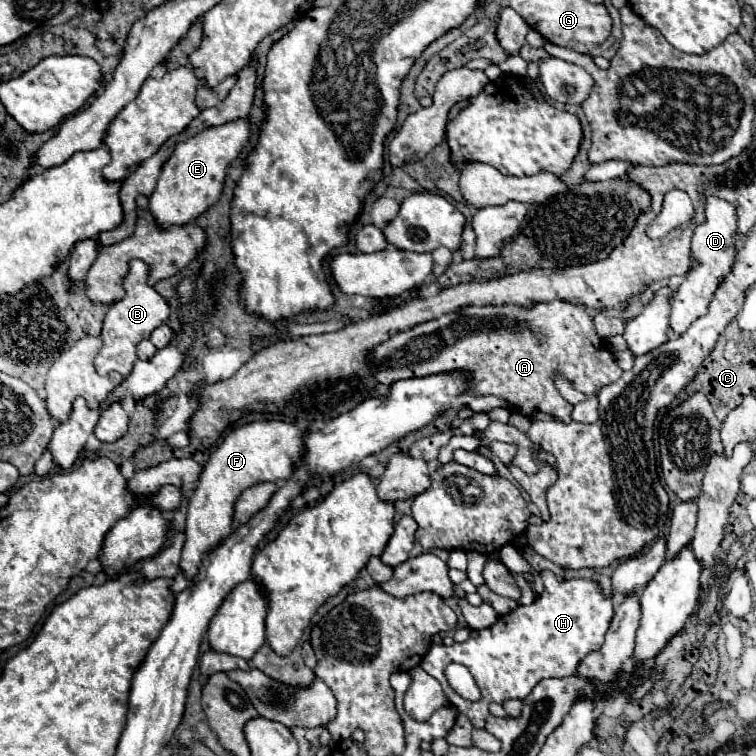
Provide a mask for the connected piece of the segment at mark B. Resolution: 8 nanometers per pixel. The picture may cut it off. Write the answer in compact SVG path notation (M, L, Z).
M131 260L127 276L123 276L125 296L121 300L113 302L105 314L103 330L101 330L103 346L95 358L95 368L101 376L107 376L109 372L119 372L119 374L127 376L133 370L133 364L137 360L135 346L141 340L149 338L149 334L169 318L167 302L147 284L147 272L149 272L149 268L145 262Z

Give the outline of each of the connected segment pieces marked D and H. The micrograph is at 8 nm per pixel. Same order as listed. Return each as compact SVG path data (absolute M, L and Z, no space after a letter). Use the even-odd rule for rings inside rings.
M709 196L705 216L707 216L707 220L695 228L693 244L691 244L691 252L693 252L695 260L699 262L699 266L687 272L685 280L681 282L681 286L677 288L675 298L673 298L673 306L671 306L673 336L679 336L681 332L685 332L695 318L699 318L707 312L707 306L709 306L715 290L719 288L721 280L725 278L725 274L729 272L729 268L733 264L733 256L735 256L737 248L743 244L743 236L737 236L735 208L729 202Z
M543 570L541 578L545 590L531 606L517 606L513 612L499 616L493 626L473 630L469 640L461 644L433 644L421 662L421 668L443 686L449 704L457 708L457 712L465 714L473 728L485 728L491 714L491 702L503 704L513 698L525 700L539 680L575 674L581 660L603 646L615 608L613 598L601 590L599 582L587 578L569 578L559 582L553 574L549 574L549 570ZM449 662L459 662L469 668L471 676L481 688L479 702L467 702L457 696L453 688L449 688L443 674Z

